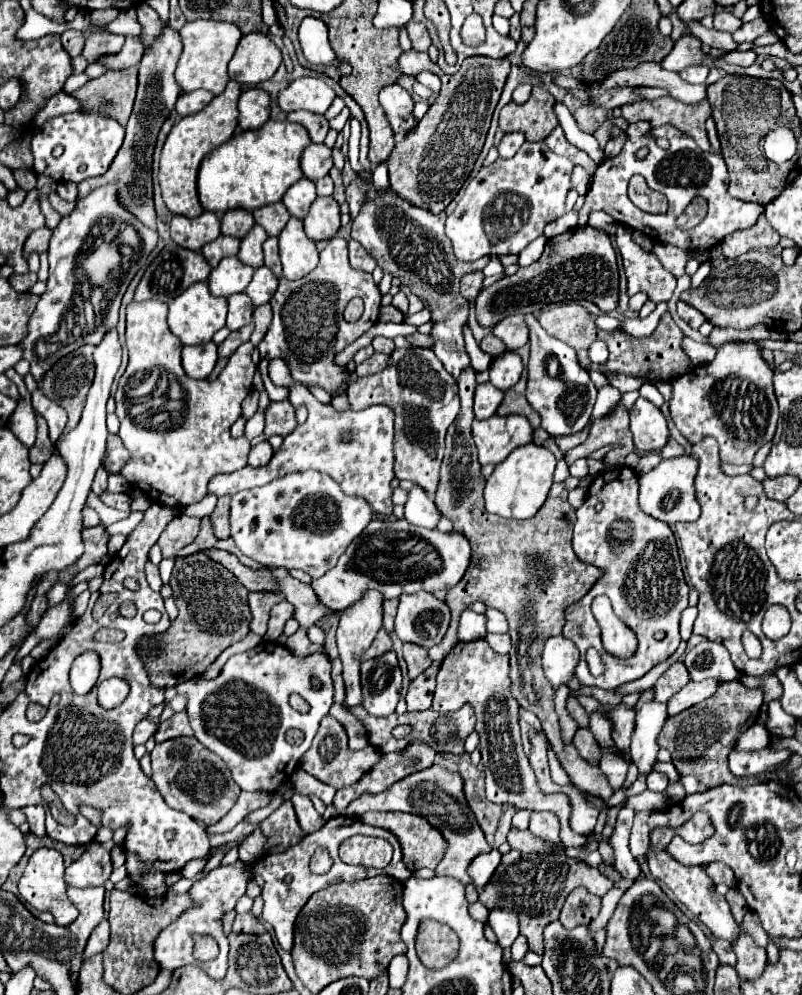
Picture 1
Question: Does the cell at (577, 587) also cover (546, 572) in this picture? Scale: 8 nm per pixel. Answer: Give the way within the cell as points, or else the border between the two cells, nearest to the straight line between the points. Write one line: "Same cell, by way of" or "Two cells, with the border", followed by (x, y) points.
Same cell, by way of (562, 582)

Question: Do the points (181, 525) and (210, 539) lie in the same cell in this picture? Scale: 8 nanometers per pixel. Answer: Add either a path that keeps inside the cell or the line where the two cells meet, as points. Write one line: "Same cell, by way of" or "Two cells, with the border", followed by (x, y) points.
Two cells, with the border (176, 558), (178, 552), (188, 544), (191, 544), (201, 532), (201, 519)

